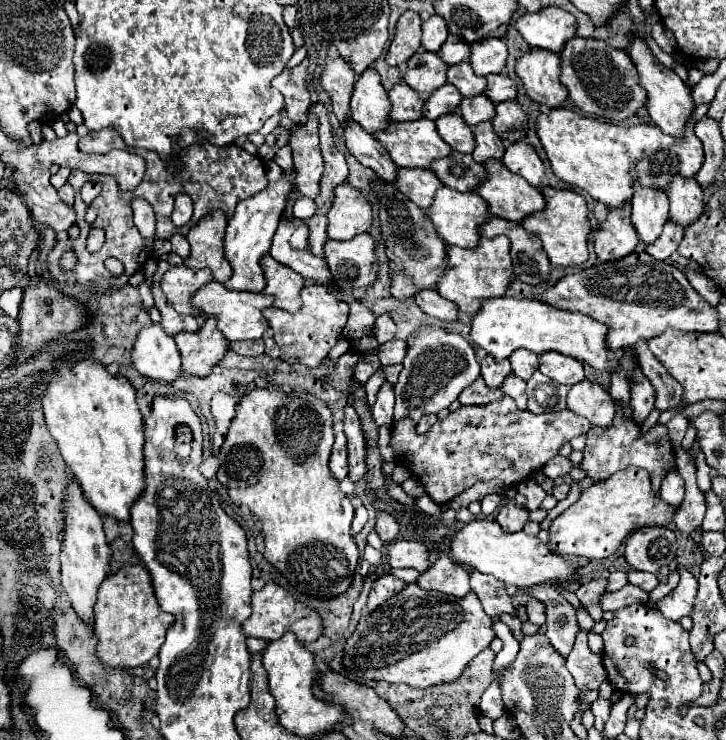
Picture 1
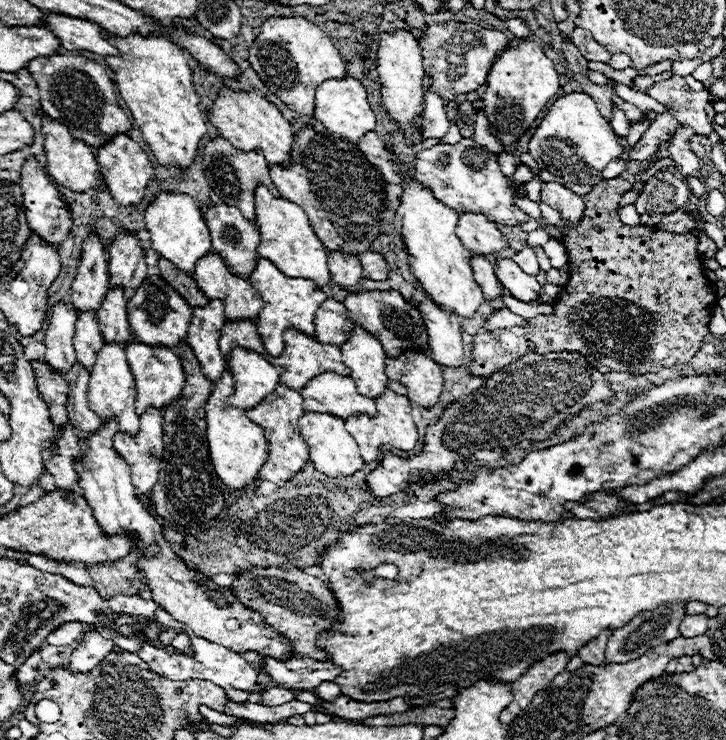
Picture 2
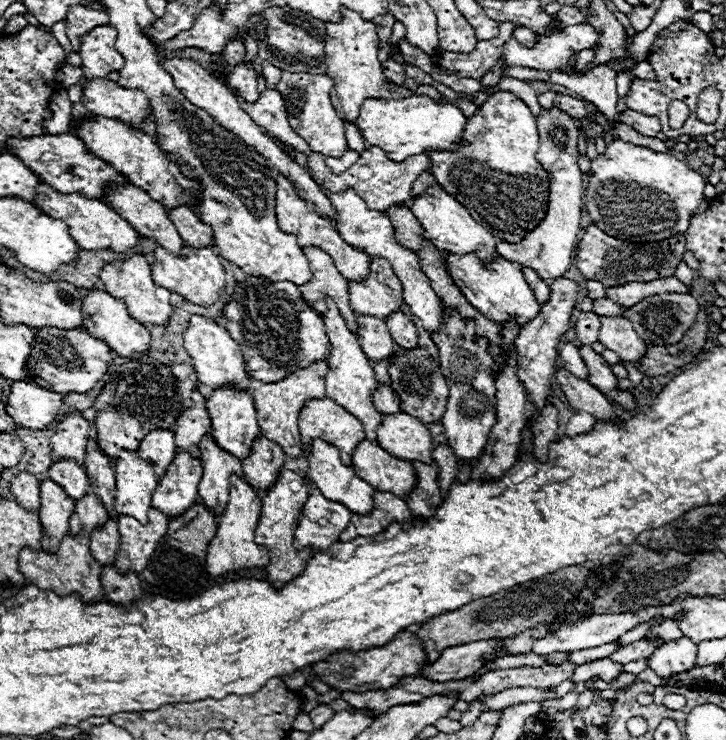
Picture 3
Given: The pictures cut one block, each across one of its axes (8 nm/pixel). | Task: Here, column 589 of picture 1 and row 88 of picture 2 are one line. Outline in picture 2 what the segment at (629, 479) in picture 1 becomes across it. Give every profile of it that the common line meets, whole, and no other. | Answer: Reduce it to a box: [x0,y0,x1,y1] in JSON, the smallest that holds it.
[484,40,558,146]

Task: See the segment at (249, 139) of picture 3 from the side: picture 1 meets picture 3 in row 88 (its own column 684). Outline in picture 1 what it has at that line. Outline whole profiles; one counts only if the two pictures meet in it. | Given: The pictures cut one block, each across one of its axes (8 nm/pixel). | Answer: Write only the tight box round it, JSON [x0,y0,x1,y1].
[668,178,704,228]

